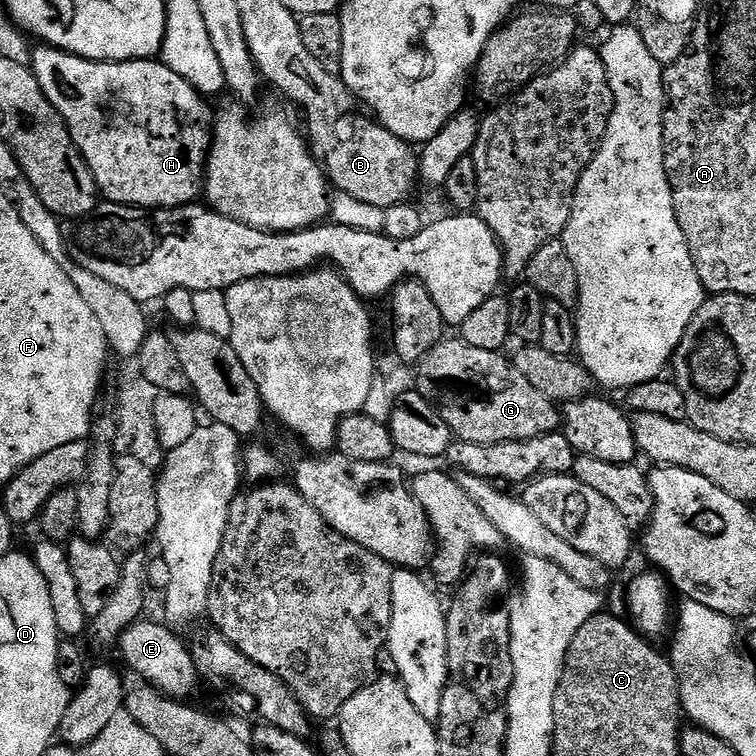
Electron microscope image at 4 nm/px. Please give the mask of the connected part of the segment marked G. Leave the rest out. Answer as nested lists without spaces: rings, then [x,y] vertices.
[[[445,338],[428,351],[415,369],[415,391],[433,402],[439,401],[440,388],[444,391],[452,407],[455,435],[461,441],[518,442],[561,431],[562,412],[556,401],[534,390],[526,377],[518,374],[515,363],[506,357],[490,350],[477,350],[459,338]]]

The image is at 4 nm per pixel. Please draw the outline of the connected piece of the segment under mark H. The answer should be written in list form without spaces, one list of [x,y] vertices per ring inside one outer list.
[[[36,46],[30,59],[30,67],[38,78],[38,86],[46,94],[46,98],[58,110],[58,114],[64,119],[69,134],[74,138],[82,158],[90,166],[92,176],[96,180],[99,195],[109,204],[130,204],[134,208],[181,208],[193,203],[201,195],[204,187],[204,170],[208,166],[208,149],[210,147],[210,112],[205,97],[186,78],[178,78],[170,66],[166,66],[159,59],[151,60],[121,60],[109,62],[106,60],[87,60],[81,56],[73,56],[70,52],[63,52],[61,48],[49,48]]]

